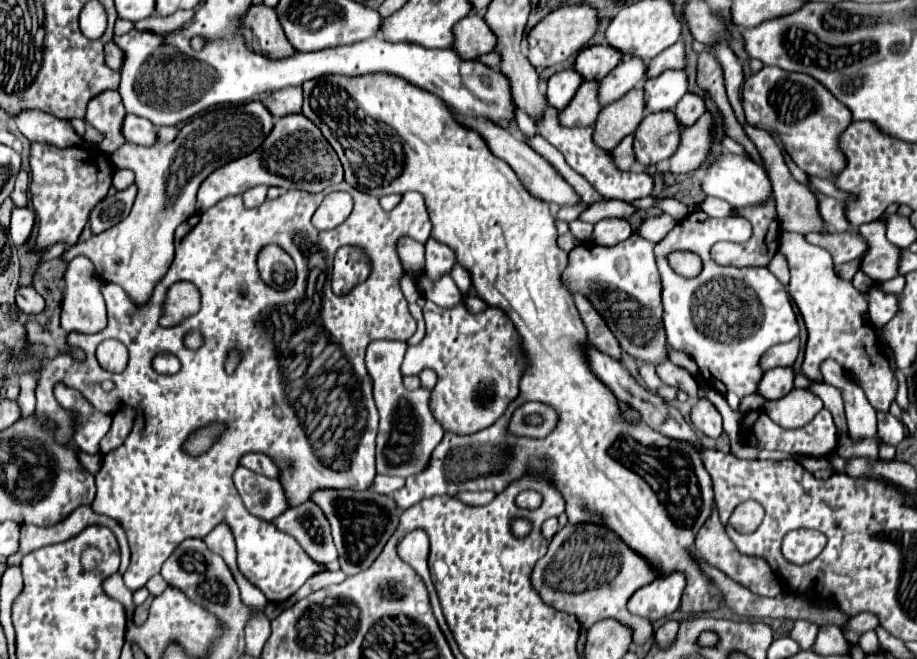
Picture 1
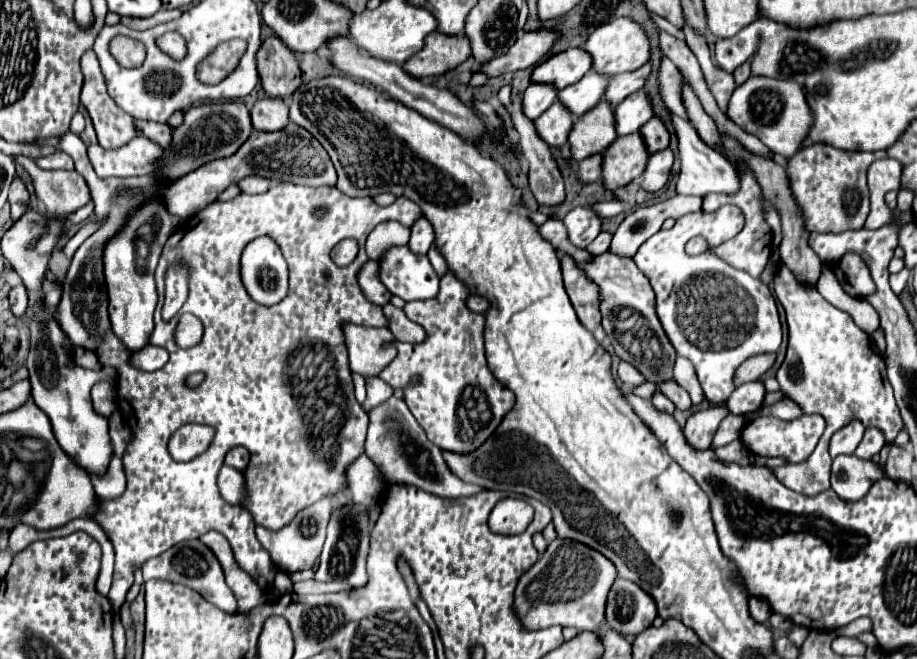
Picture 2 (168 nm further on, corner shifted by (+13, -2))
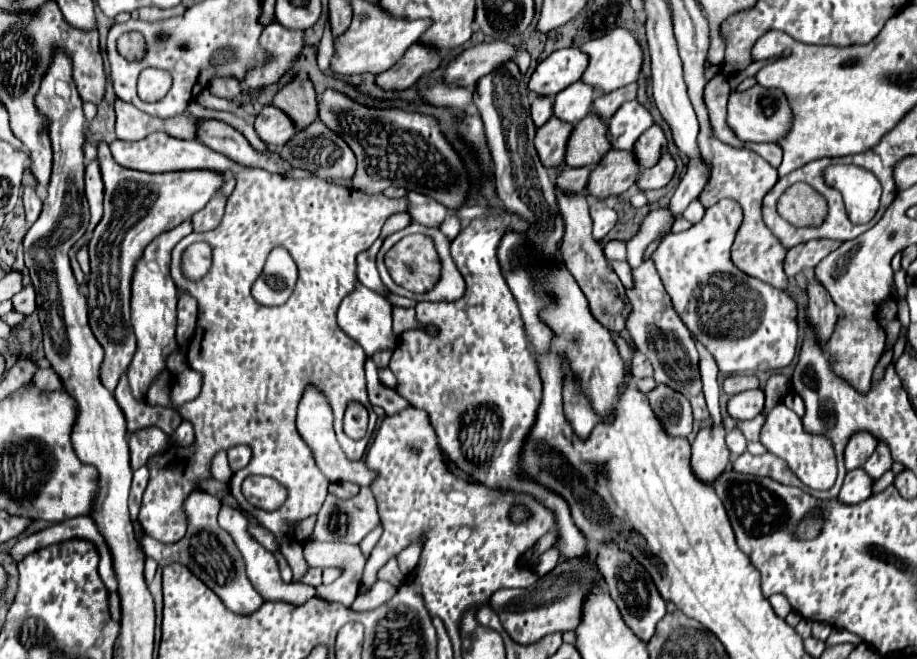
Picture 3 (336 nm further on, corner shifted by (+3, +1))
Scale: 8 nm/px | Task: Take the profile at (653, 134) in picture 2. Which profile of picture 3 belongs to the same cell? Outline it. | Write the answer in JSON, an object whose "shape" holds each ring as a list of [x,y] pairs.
{"shape":[[[658,124],[648,128],[648,132],[644,132],[644,136],[640,136],[640,140],[636,142],[634,152],[642,168],[652,168],[660,160],[660,156],[668,152],[668,140],[662,128]]]}

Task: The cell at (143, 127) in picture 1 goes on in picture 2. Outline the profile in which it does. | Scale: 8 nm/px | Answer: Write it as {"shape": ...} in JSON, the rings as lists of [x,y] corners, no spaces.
{"shape":[[[136,121],[138,129],[148,137],[152,139],[154,143],[162,145],[162,147],[168,147],[172,143],[172,133],[174,133],[174,127],[170,127],[168,123],[154,123],[154,121]]]}

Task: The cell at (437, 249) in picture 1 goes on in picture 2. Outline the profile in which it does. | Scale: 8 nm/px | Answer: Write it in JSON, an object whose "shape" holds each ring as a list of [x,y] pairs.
{"shape":[[[422,215],[422,217],[418,217],[418,223],[414,223],[414,227],[412,227],[408,245],[414,253],[424,255],[424,253],[428,253],[432,243],[434,243],[434,227],[430,227],[430,221]]]}

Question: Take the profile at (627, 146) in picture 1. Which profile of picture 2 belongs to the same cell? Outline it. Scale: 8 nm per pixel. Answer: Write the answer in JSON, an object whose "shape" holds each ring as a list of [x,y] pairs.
{"shape":[[[592,155],[592,157],[586,157],[584,161],[580,161],[576,167],[576,175],[578,175],[578,181],[584,185],[600,181],[600,177],[602,177],[602,155]]]}

